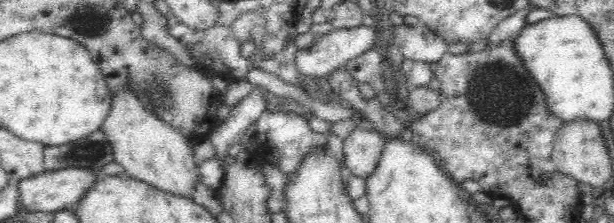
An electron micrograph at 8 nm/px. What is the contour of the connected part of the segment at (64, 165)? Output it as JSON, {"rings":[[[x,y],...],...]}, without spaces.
{"rings":[[[102,132],[64,143],[44,146],[44,172],[86,167],[98,170],[113,162],[112,146]]]}

